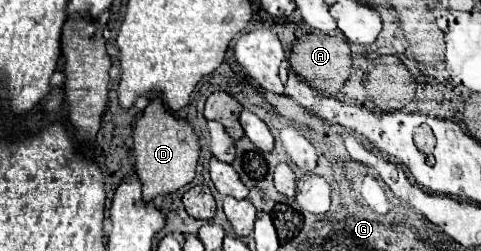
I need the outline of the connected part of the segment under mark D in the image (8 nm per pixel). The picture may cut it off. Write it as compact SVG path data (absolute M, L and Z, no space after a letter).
M154 97L138 117L134 129L134 153L136 153L136 175L142 181L142 195L144 201L150 201L156 195L174 193L176 189L192 183L196 163L200 157L200 141L194 127L186 119L174 117L164 107L162 99Z

